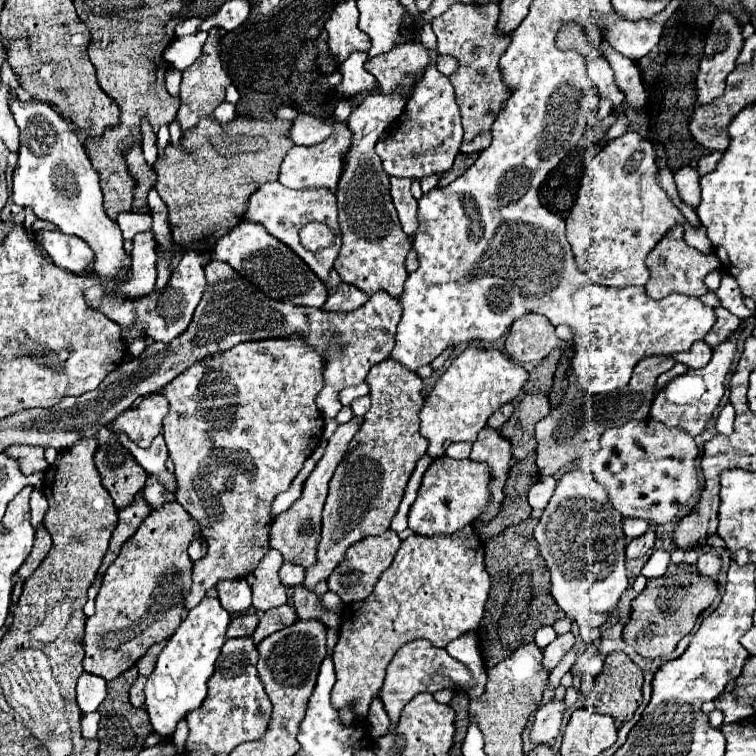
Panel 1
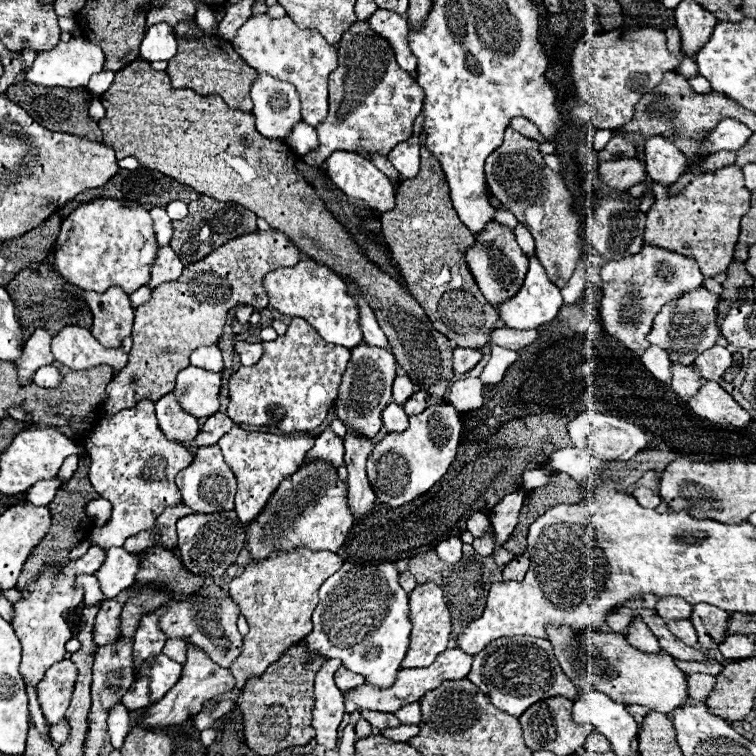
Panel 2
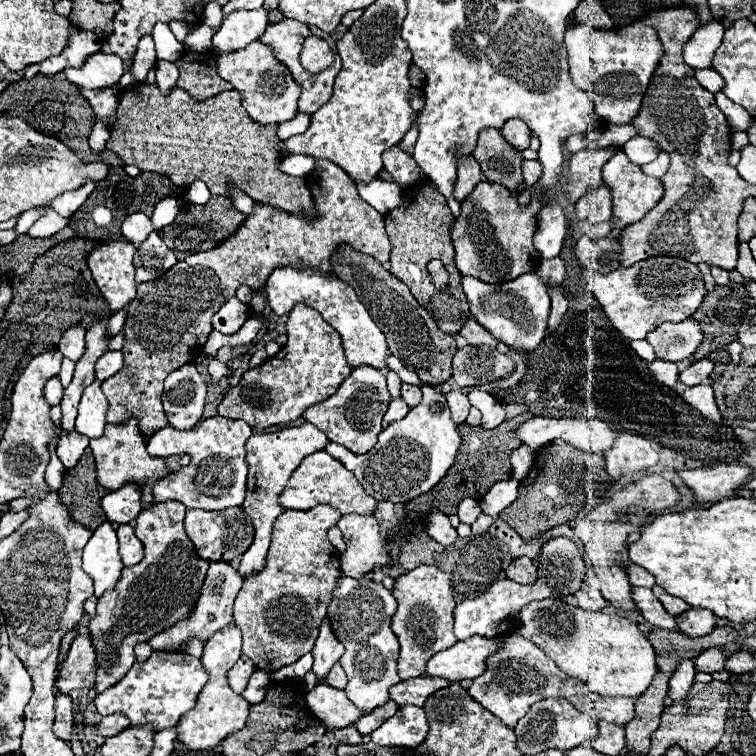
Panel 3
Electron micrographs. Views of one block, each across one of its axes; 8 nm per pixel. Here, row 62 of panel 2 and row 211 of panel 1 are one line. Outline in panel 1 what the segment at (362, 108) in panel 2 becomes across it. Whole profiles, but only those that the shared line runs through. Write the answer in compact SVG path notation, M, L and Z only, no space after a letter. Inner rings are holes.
M372 92L348 118L352 144L346 152L346 166L342 168L342 178L336 188L342 248L334 262L334 270L340 274L342 282L360 288L368 296L384 290L398 298L408 278L404 260L412 240L402 232L398 212L390 196L390 176L382 170L382 162L374 152L380 134L402 114L404 106L406 100L402 92L390 96Z

